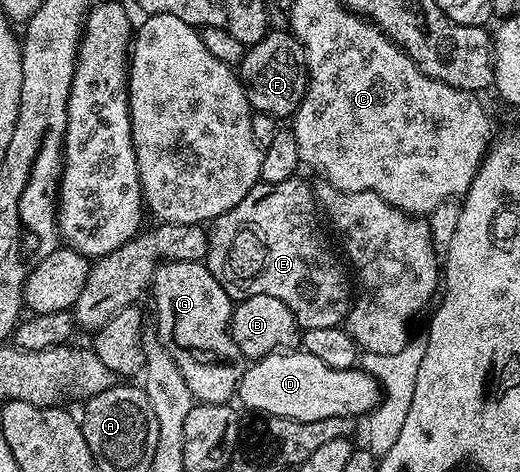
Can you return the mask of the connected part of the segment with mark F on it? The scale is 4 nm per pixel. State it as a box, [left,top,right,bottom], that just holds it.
[239,30,305,118]

